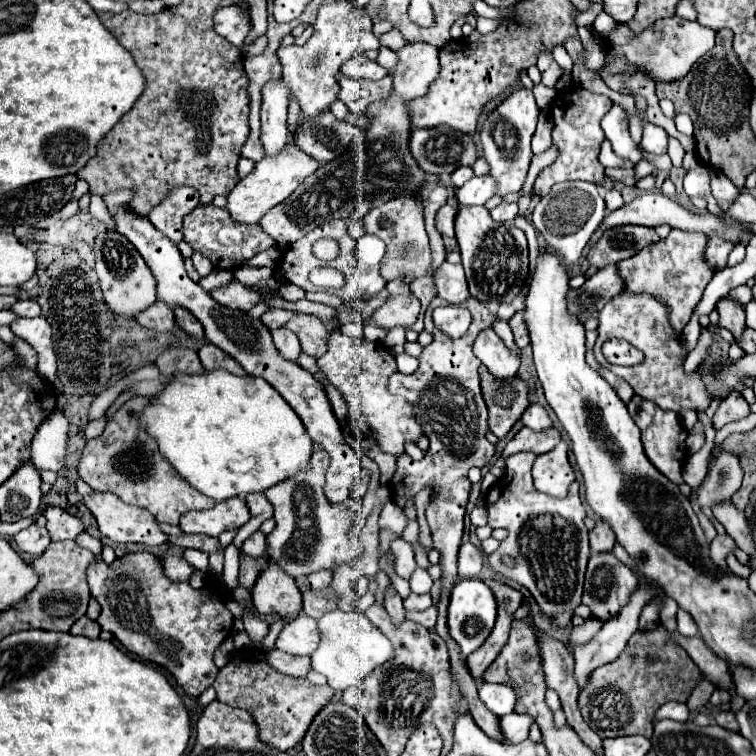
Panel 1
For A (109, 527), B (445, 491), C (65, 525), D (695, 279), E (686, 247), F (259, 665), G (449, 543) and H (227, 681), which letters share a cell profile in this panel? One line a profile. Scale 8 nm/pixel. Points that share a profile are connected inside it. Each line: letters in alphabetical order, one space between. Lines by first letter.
A
B G
C
D E
F H

